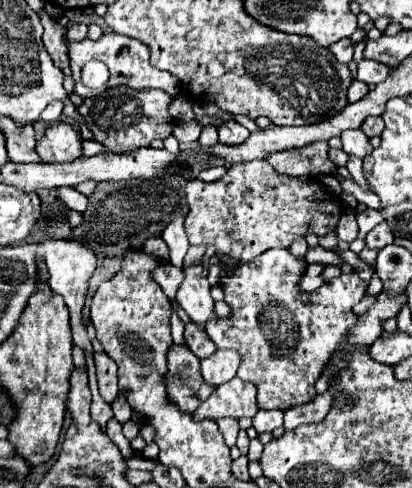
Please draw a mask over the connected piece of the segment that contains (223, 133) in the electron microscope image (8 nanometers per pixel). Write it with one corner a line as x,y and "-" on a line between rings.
227,121
219,127
219,143
223,145
241,145
241,141
249,139
249,129
239,125
237,121

